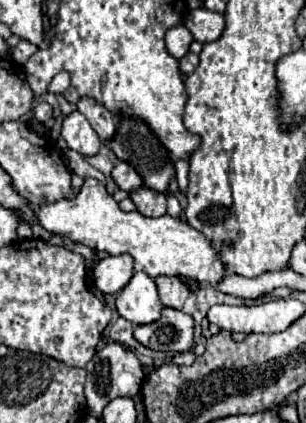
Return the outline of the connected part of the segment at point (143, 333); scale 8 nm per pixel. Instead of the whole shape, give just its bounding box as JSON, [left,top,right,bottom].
[133,308,193,352]

